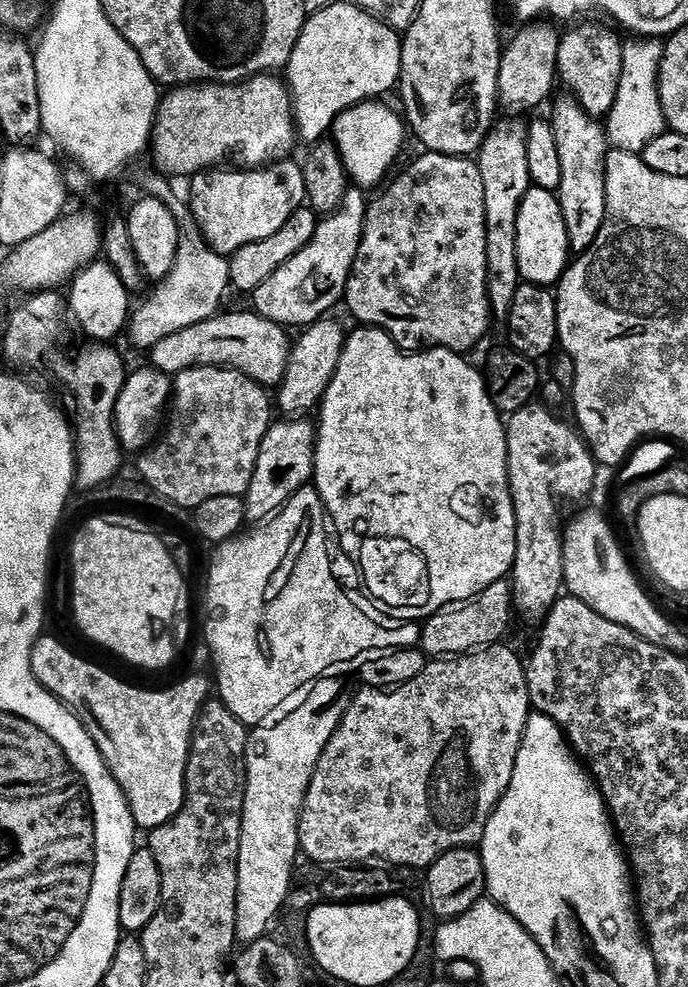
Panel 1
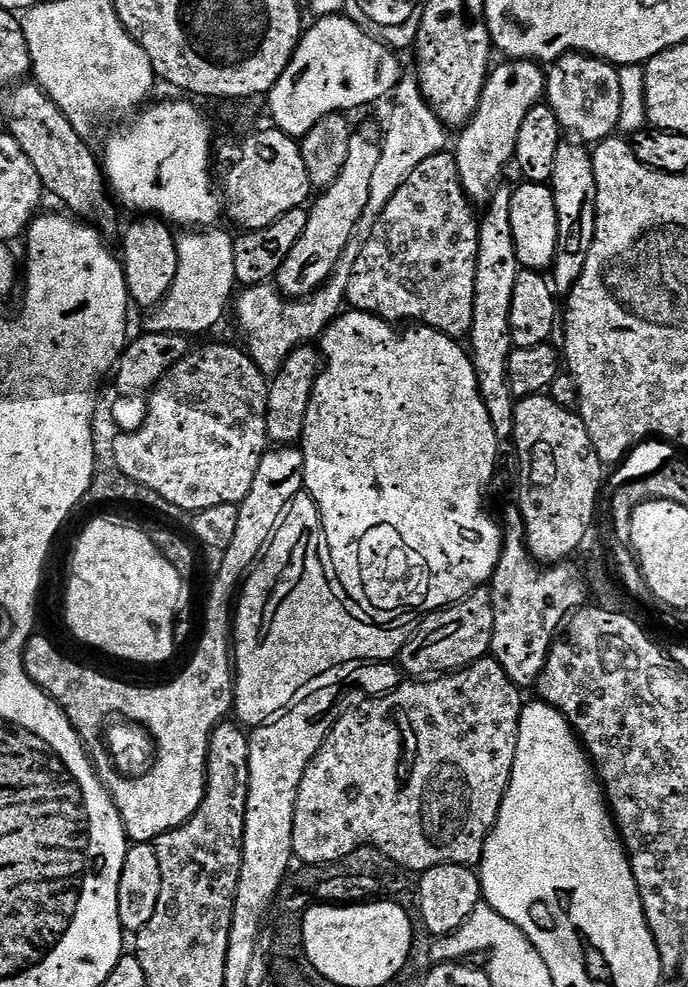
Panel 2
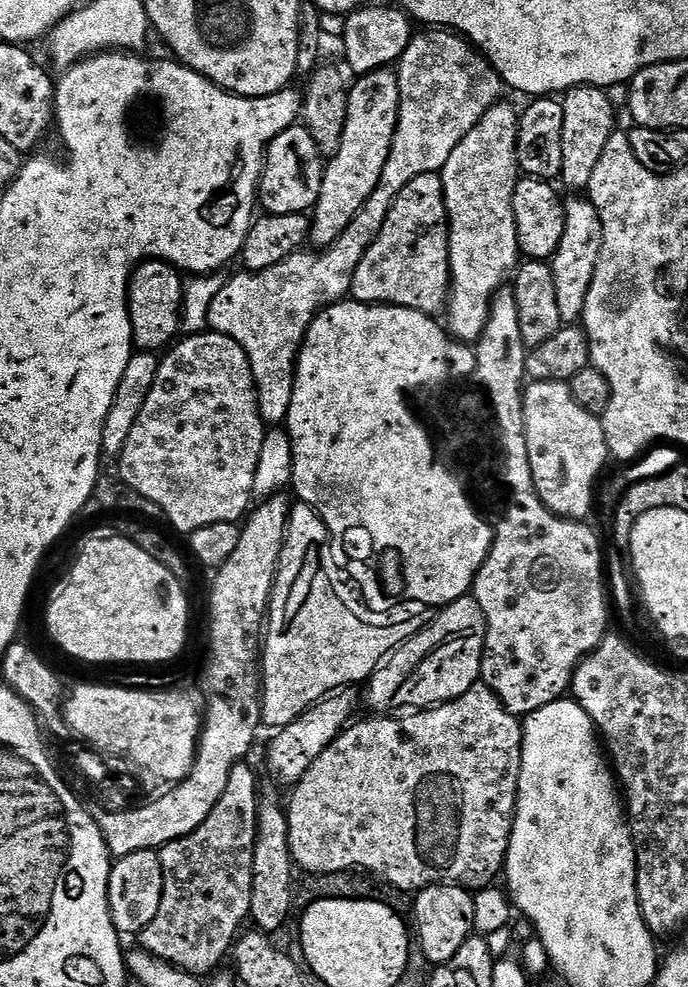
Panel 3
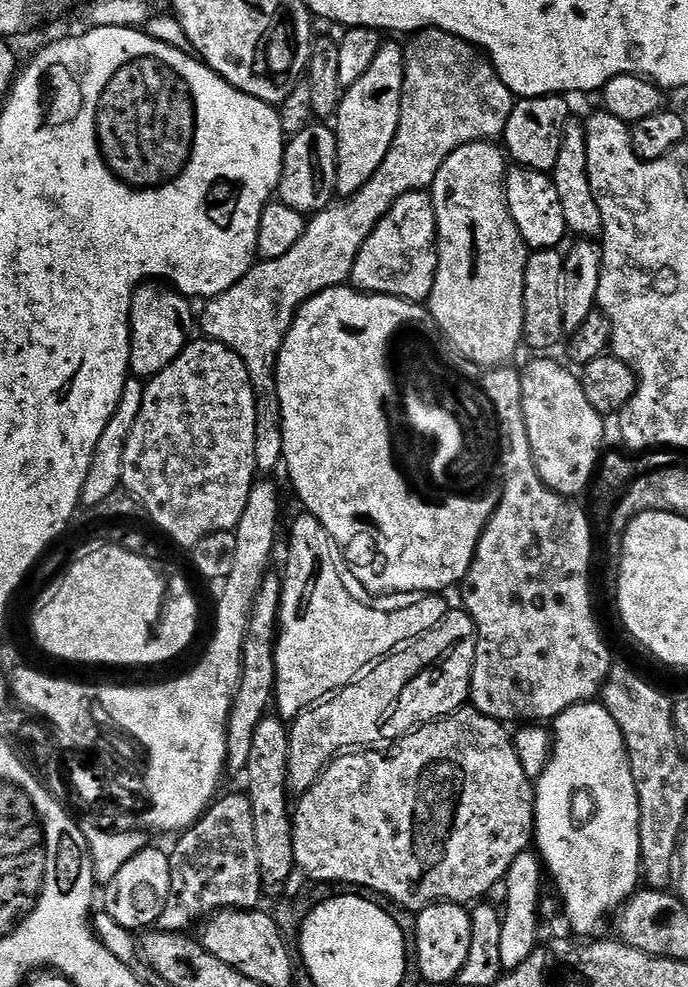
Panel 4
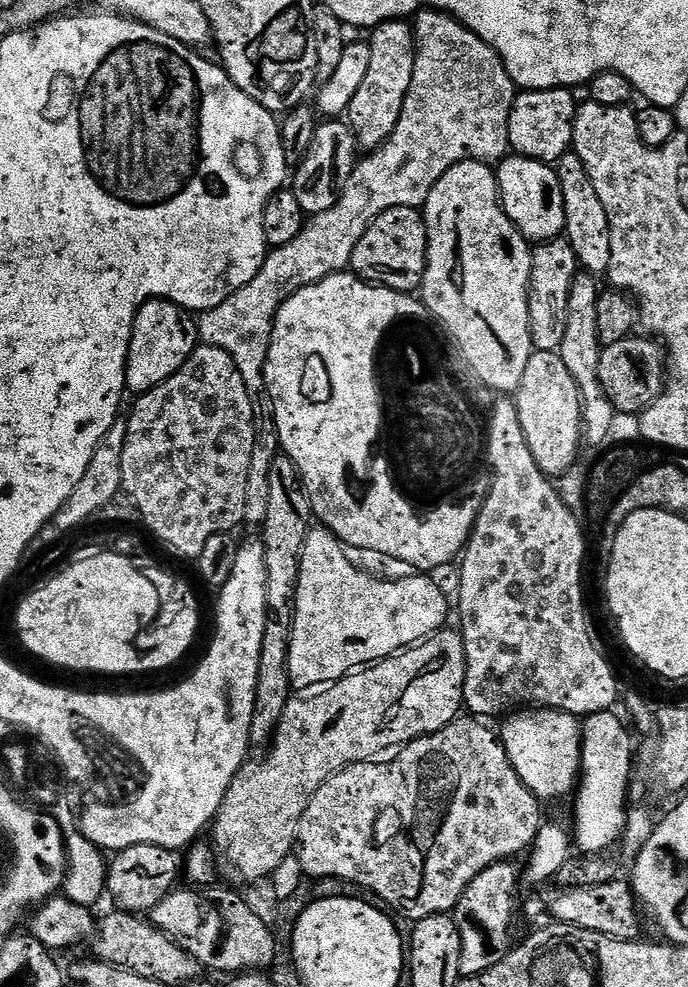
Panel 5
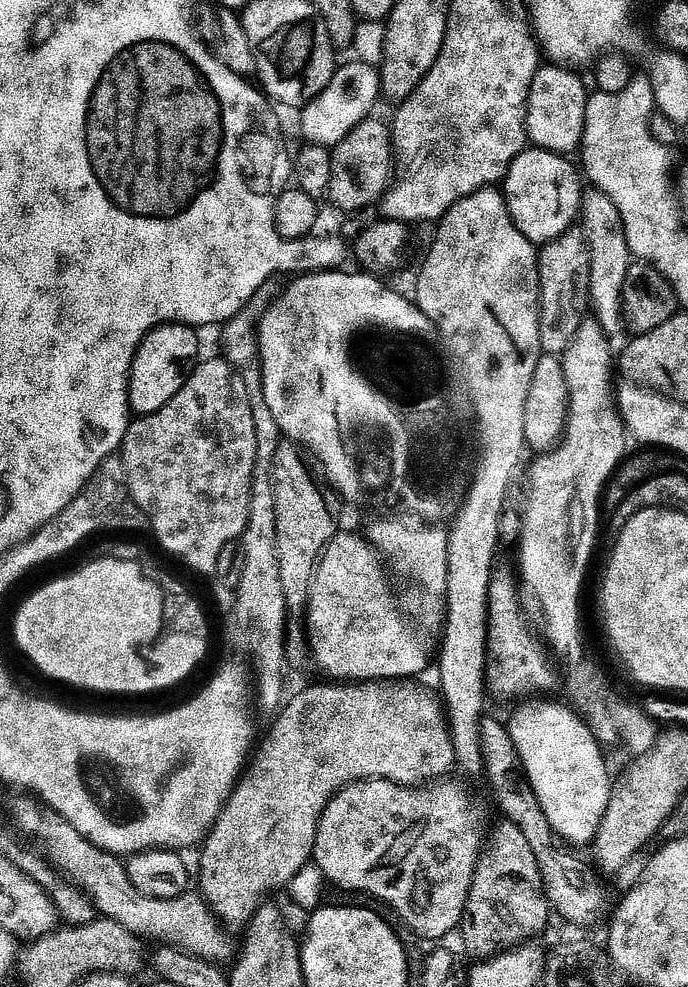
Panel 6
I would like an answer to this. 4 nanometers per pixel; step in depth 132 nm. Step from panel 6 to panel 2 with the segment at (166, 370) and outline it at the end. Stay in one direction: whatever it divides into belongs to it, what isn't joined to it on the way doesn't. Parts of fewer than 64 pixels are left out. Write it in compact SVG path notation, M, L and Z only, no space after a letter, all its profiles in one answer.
M136 218L132 225L125 227L122 232L124 236L124 256L122 252L122 263L124 265L124 277L128 287L128 299L133 305L136 304L143 310L151 310L162 303L170 286L174 286L174 278L178 274L178 250L176 249L176 236L173 229L165 221L159 218Z

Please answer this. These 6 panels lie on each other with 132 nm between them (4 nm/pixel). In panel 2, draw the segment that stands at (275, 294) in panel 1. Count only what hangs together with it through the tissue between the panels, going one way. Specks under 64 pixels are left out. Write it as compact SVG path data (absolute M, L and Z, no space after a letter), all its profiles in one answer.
M364 124L361 128L359 125L353 131L342 174L338 174L332 185L317 195L320 196L317 200L315 197L311 201L306 230L302 230L302 238L294 242L294 250L286 254L286 262L282 262L282 266L276 272L275 287L279 288L285 298L311 296L313 292L324 287L328 279L336 273L342 254L357 235L356 224L360 215L364 213L370 196L370 181L374 178L374 170L378 166L381 139L381 129L376 129L372 124Z

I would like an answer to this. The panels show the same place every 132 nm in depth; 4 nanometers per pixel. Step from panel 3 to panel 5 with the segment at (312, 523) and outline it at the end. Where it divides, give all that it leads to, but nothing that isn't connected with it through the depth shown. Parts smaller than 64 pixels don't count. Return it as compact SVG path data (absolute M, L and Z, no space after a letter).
M317 526L309 531L300 559L295 616L289 642L287 666L293 689L331 686L365 666L378 664L427 640L429 636L435 636L447 625L444 623L448 620L448 600L443 590L428 577L431 575L418 574L415 575L418 577L408 580L375 580L356 568L348 555L349 549L329 528Z

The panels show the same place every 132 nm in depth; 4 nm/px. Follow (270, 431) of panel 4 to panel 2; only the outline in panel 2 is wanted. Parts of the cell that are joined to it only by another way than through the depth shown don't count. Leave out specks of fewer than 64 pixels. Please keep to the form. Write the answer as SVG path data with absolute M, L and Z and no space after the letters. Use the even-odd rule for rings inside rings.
M405 75L396 86L390 97L392 109L388 112L388 129L385 127L380 141L380 157L374 170L374 178L370 181L370 196L366 202L364 213L356 224L356 231L367 234L372 231L374 222L382 214L386 202L394 198L394 194L414 174L414 166L426 162L434 154L445 151L449 133L444 123L434 114L434 110L424 101L420 92L420 81L415 75ZM354 238L350 241L348 249L338 262L336 273L328 279L324 287L313 292L311 296L285 298L279 288L266 283L245 287L235 297L236 324L244 335L243 343L246 345L248 357L258 366L261 376L265 378L275 376L276 371L283 368L290 353L296 348L311 345L313 341L323 336L325 328L341 315L346 304L352 267L360 253L360 245L359 239Z

